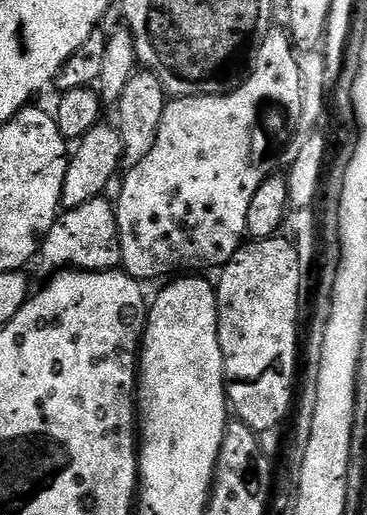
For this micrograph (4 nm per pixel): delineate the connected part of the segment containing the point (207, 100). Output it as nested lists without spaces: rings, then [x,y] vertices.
[[[267,29],[252,55],[254,71],[247,78],[245,75],[231,92],[199,94],[197,98],[167,101],[152,152],[148,152],[140,164],[125,171],[126,179],[122,182],[114,215],[118,225],[118,243],[122,249],[120,266],[133,278],[166,280],[183,272],[217,271],[243,246],[247,237],[248,208],[264,177],[259,165],[250,166],[250,162],[258,162],[252,158],[252,139],[256,137],[254,116],[257,114],[258,101],[261,101],[261,97],[287,99],[290,108],[294,108],[299,105],[304,91],[302,73],[298,67],[300,58],[290,35],[285,29],[274,29]]]

